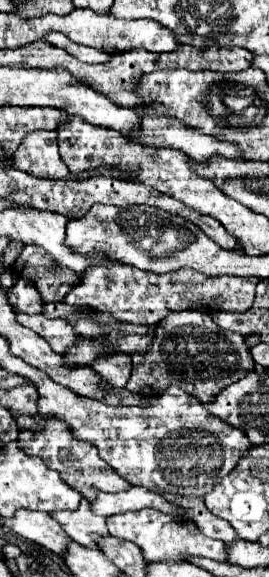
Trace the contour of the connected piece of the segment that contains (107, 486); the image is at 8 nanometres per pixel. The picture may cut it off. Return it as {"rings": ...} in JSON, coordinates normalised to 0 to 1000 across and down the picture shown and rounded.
{"rings":[[[182,724],[182,731],[160,735],[160,749],[130,752],[130,749],[78,749],[71,759],[71,776],[86,776],[100,787],[115,790],[145,790],[190,815],[212,815],[227,821],[227,828],[279,846],[286,853],[309,856],[309,863],[338,867],[353,856],[323,853],[323,842],[375,849],[375,853],[450,853],[450,849],[480,849],[487,839],[435,825],[435,818],[420,818],[420,811],[405,811],[405,804],[390,804],[368,794],[361,776],[346,776],[331,766],[316,763],[286,763],[264,749],[264,742],[234,731],[234,728],[197,728]]]}

